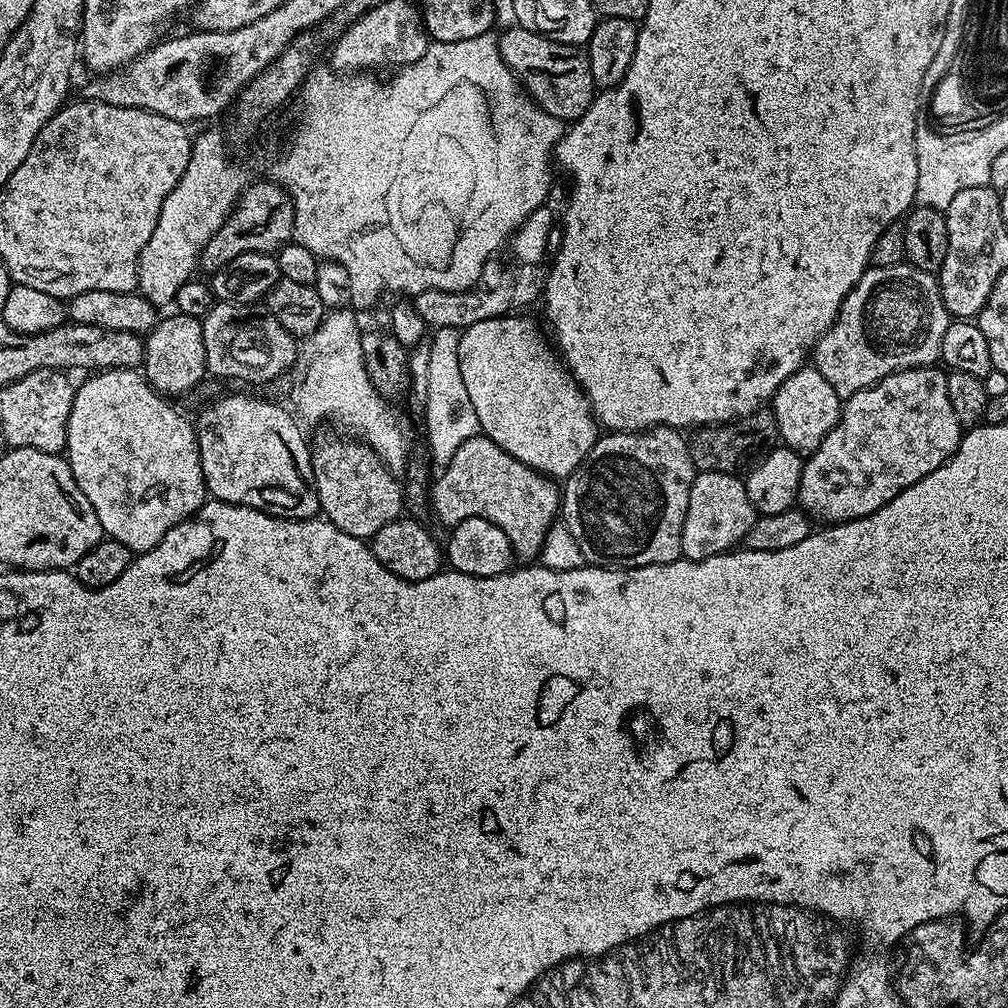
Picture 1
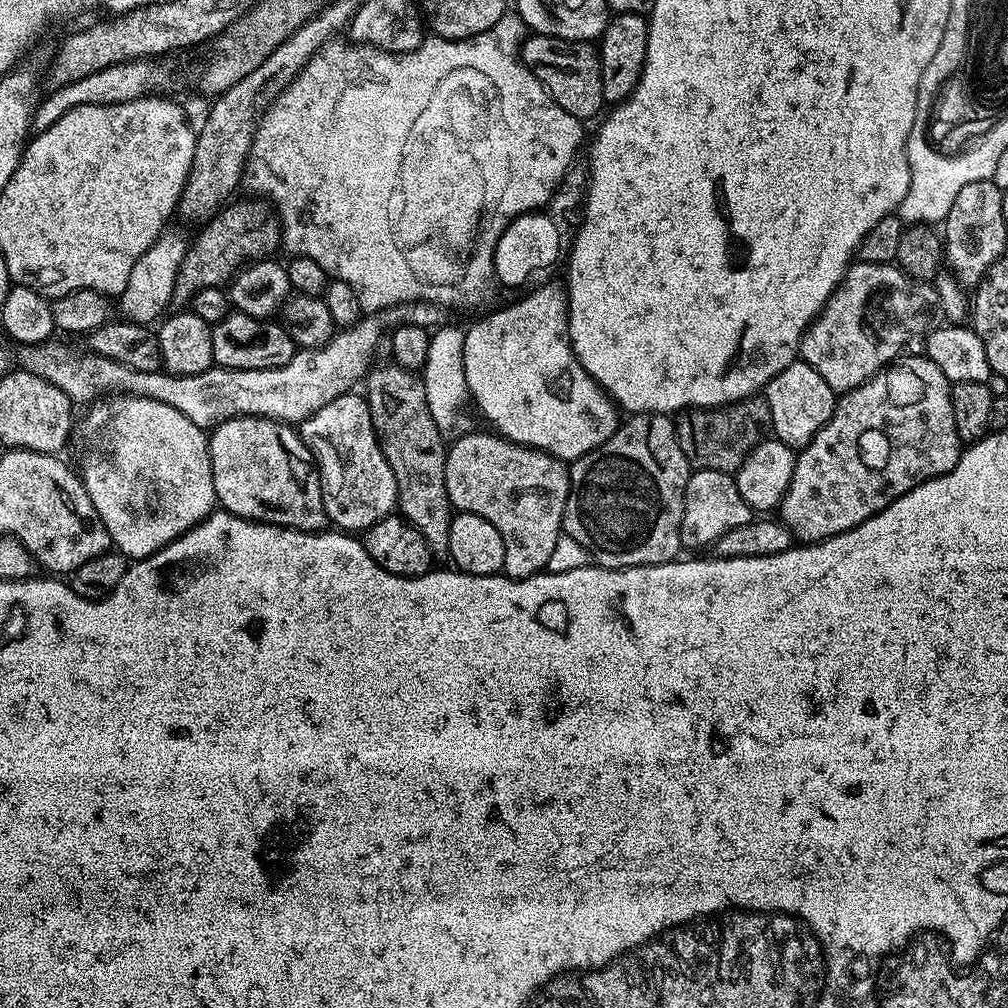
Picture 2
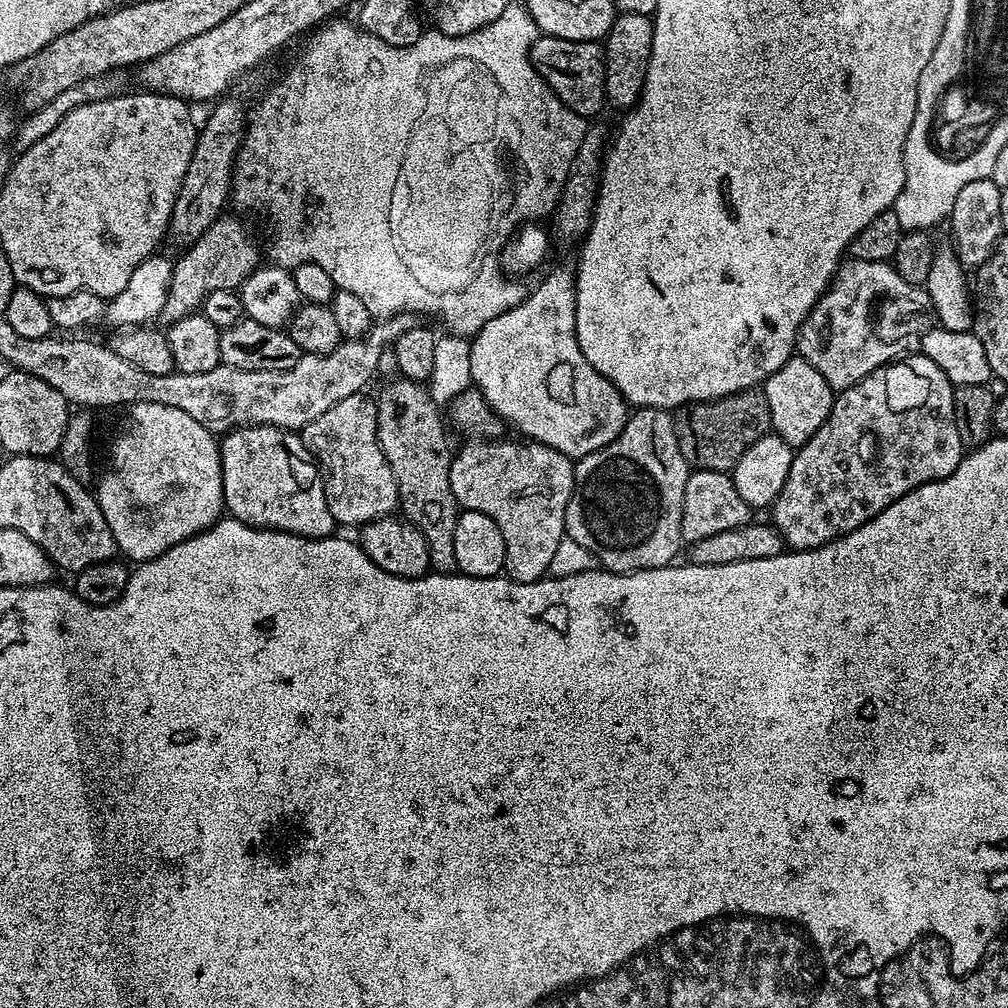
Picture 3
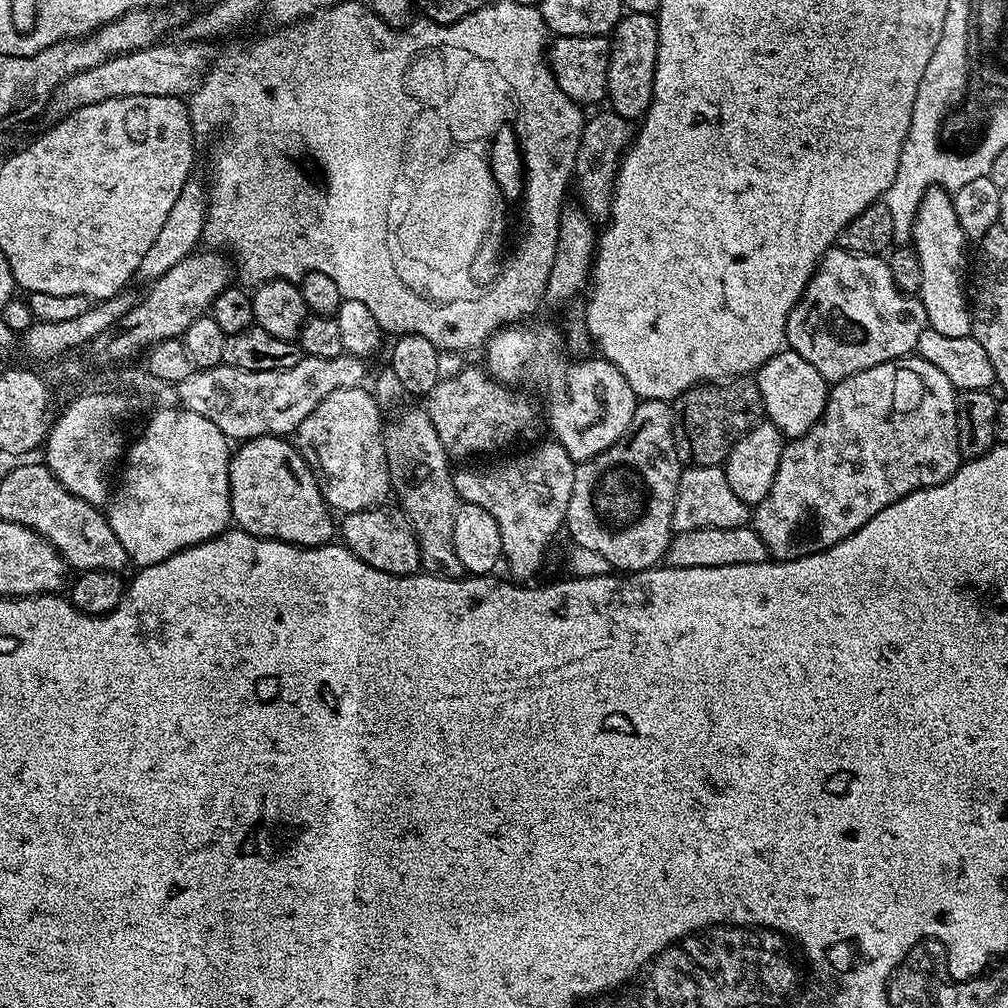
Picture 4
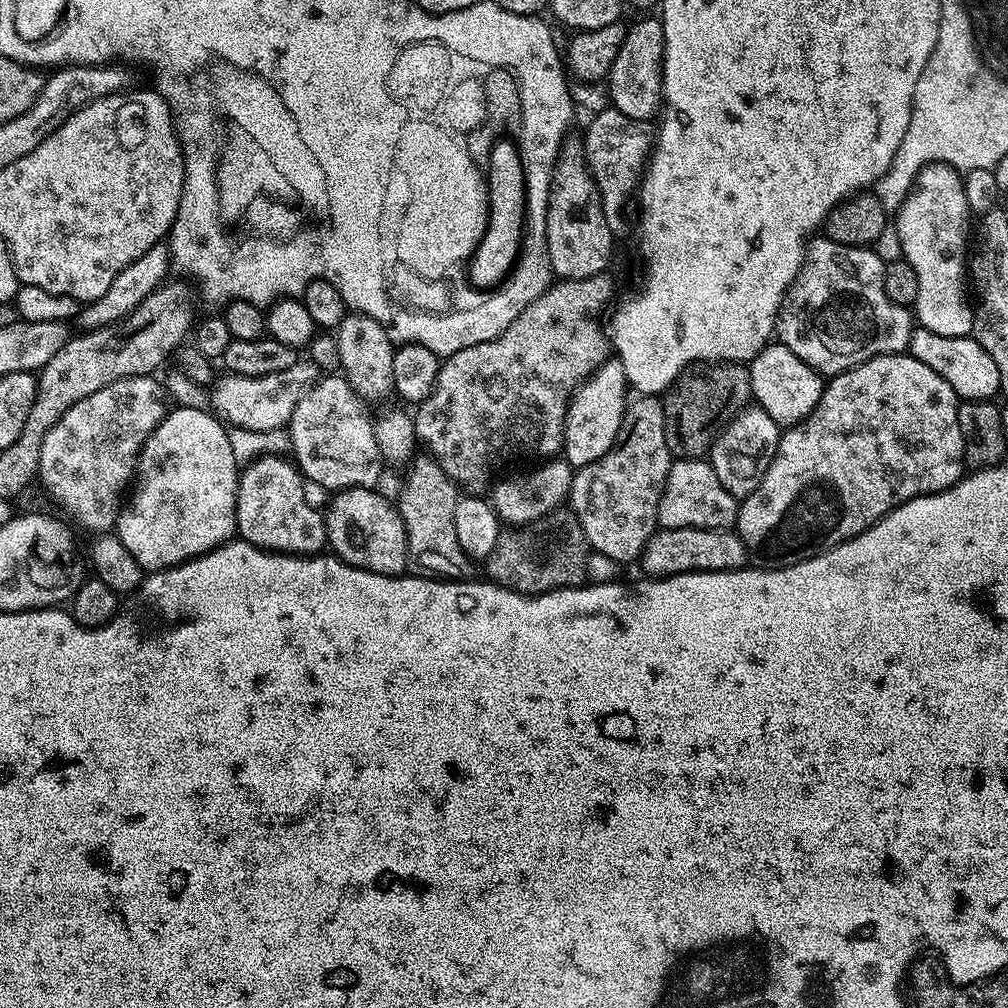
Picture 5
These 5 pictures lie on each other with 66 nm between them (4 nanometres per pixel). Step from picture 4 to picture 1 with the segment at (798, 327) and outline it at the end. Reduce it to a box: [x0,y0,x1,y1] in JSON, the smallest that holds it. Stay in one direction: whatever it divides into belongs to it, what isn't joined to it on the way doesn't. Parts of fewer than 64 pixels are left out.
[814,262,949,401]

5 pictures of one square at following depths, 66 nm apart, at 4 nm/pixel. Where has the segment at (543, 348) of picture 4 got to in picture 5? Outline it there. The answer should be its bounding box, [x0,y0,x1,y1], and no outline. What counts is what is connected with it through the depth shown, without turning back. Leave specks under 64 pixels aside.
[564,358,630,469]

